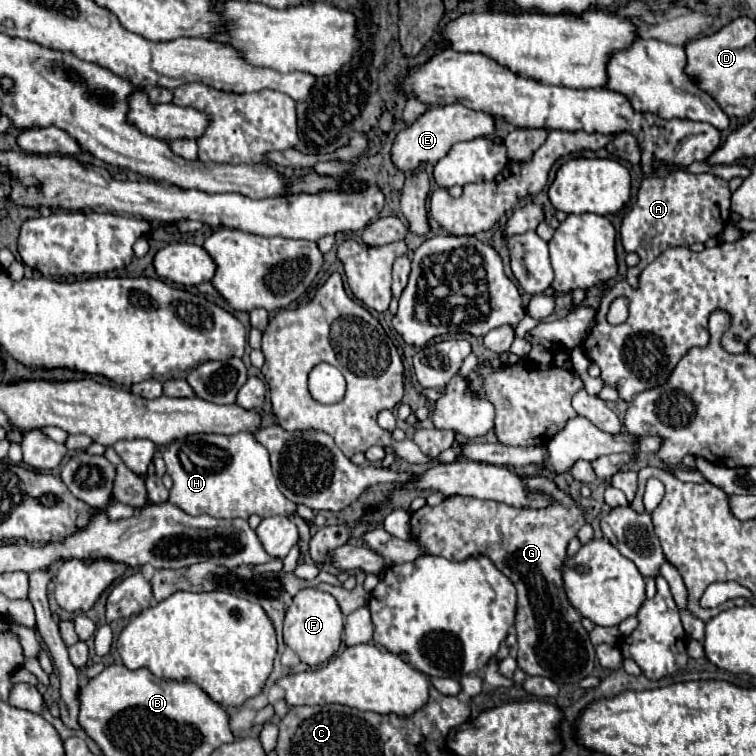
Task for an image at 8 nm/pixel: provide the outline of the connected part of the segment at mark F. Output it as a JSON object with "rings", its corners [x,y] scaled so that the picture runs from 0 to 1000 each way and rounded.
{"rings":[[[402,778],[389,788],[386,802],[378,807],[376,817],[376,849],[386,857],[399,876],[407,881],[423,881],[434,876],[450,857],[455,836],[455,812],[444,799],[442,788],[421,778]]]}

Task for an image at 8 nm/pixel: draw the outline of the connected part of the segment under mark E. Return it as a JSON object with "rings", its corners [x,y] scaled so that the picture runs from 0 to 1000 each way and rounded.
{"rings":[[[611,138],[574,140],[563,146],[550,161],[537,167],[529,177],[524,177],[524,188],[519,188],[516,209],[526,225],[548,228],[558,217],[577,217],[582,209],[590,206],[598,190],[611,185],[627,185],[635,180],[651,180],[651,175],[653,175],[653,156],[643,148],[630,148]]]}

